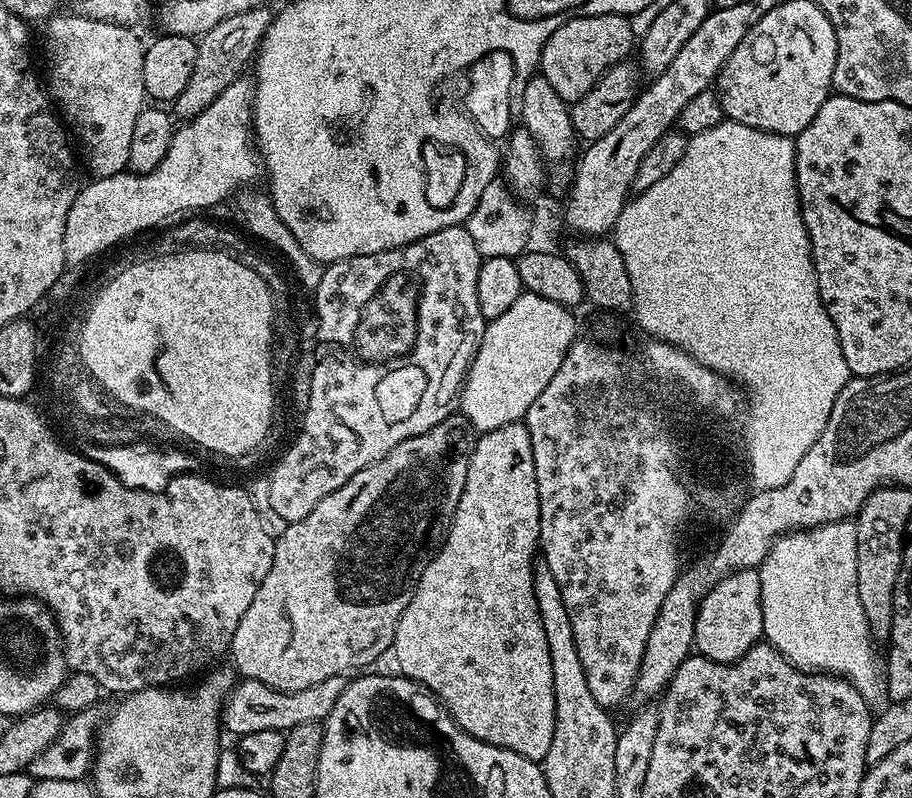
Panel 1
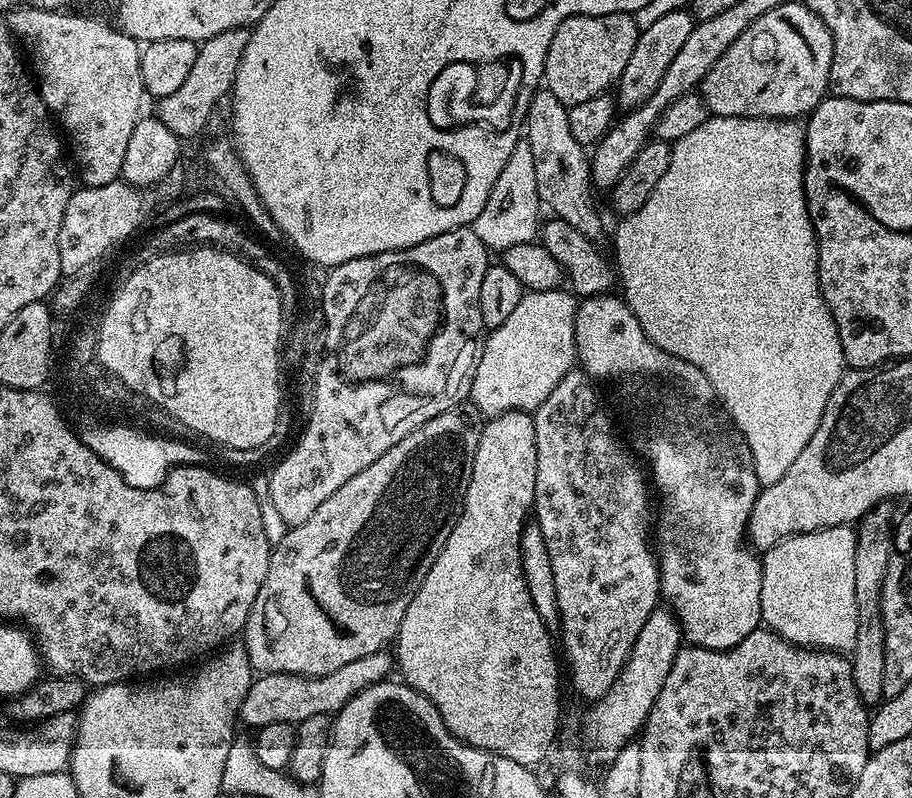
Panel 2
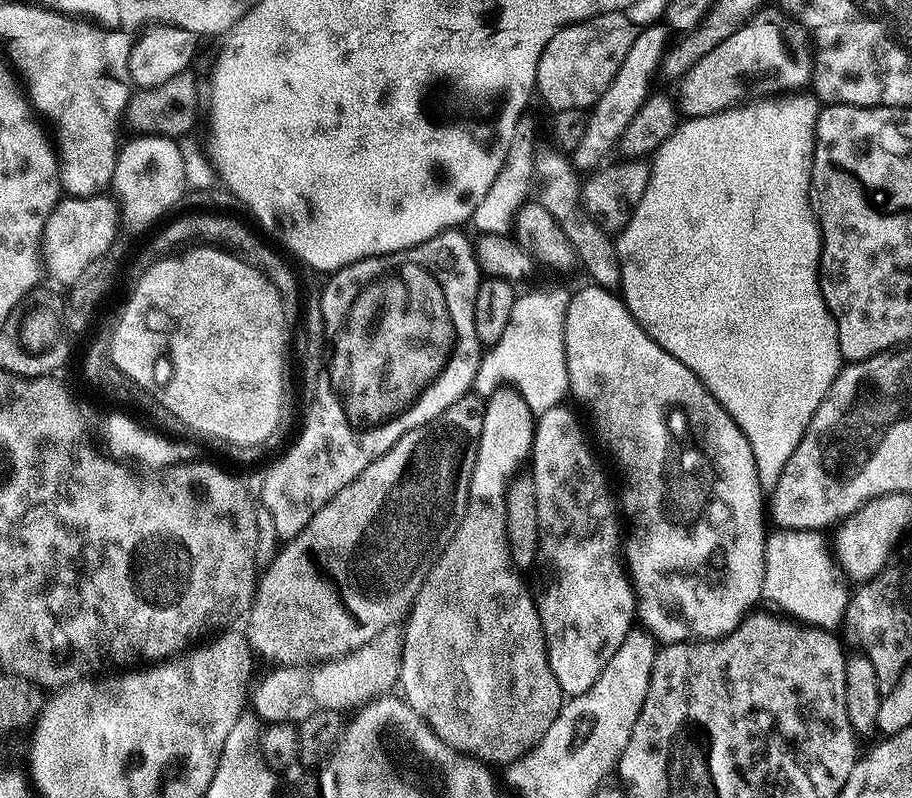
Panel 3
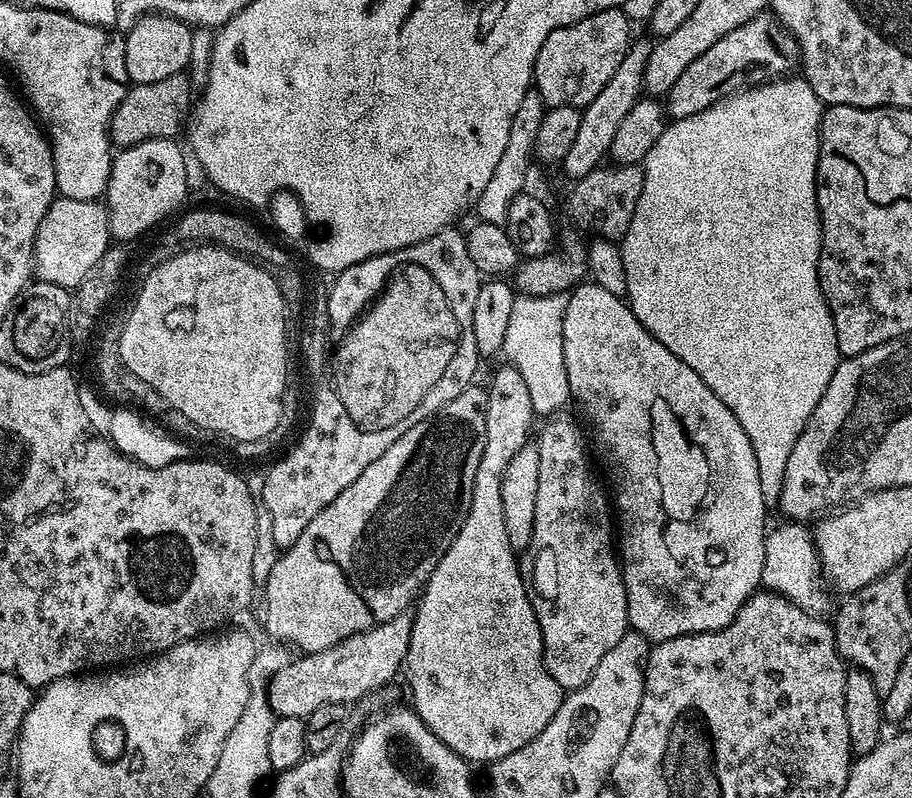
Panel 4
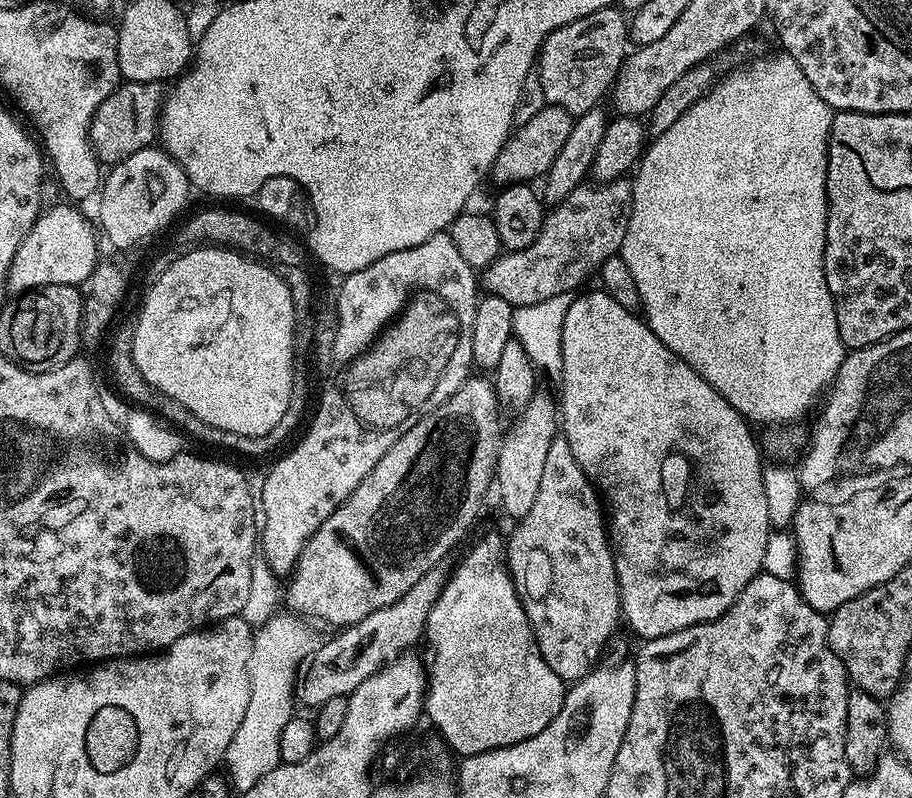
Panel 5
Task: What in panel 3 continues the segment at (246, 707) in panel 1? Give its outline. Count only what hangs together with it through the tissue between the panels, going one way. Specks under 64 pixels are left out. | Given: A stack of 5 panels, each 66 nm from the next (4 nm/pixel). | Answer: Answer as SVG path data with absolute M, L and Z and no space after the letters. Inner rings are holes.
M397 626L382 630L382 634L370 638L370 642L353 648L344 656L337 656L335 660L273 667L273 672L266 673L260 685L259 680L255 685L250 696L251 711L261 721L277 724L305 720L318 710L334 710L341 714L347 713L347 708L355 710L377 696L391 693L399 685L403 645L404 630Z

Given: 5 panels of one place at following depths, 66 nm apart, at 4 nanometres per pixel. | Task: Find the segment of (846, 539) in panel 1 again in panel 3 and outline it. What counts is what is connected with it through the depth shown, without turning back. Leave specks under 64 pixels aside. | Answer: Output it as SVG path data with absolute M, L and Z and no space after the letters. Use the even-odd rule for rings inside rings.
M777 529L769 533L764 543L764 568L763 597L770 600L775 609L781 613L796 619L809 627L827 628L836 630L841 627L844 620L845 610L848 609L850 599L850 588L840 571L835 557L826 550L823 536L819 531L790 531L788 529Z

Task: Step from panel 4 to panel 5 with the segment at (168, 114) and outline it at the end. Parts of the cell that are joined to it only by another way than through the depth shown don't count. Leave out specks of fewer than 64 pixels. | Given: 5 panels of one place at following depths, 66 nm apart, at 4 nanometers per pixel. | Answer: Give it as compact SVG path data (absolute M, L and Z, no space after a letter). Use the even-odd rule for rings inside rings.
M129 80L115 88L98 106L88 131L88 139L101 165L111 166L130 158L138 150L149 147L157 139L160 127L160 109L164 107L165 85L161 82L134 82Z

